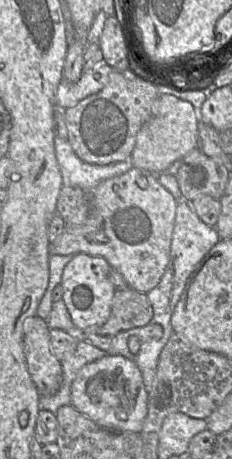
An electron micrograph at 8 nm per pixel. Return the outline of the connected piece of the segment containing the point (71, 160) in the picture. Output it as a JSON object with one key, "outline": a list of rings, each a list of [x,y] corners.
{"outline":[[[55,137],[55,154],[63,186],[77,186],[92,191],[104,180],[126,173],[133,167],[131,158],[108,165],[84,162],[74,152],[68,139]]]}

